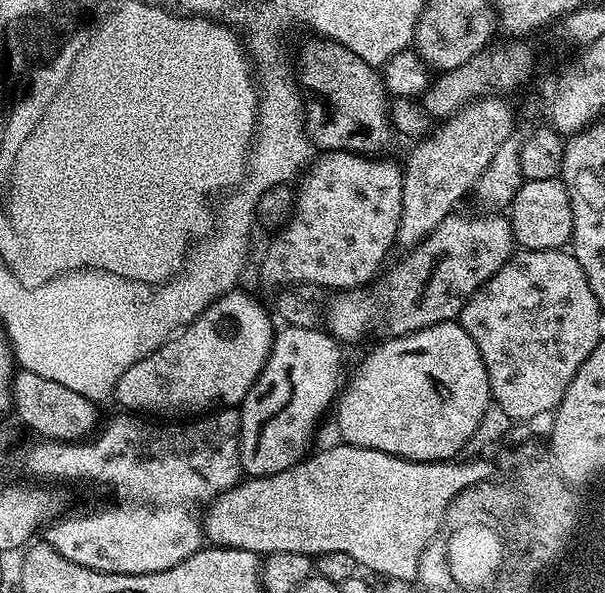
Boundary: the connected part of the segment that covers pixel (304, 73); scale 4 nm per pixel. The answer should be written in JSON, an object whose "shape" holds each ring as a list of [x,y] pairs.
{"shape":[[[315,39],[300,53],[298,65],[299,87],[305,94],[320,100],[324,109],[305,108],[304,119],[312,144],[320,151],[343,151],[361,155],[380,155],[392,141],[394,128],[389,117],[390,94],[385,88],[381,70],[363,61],[354,51],[350,51],[336,40]]]}

